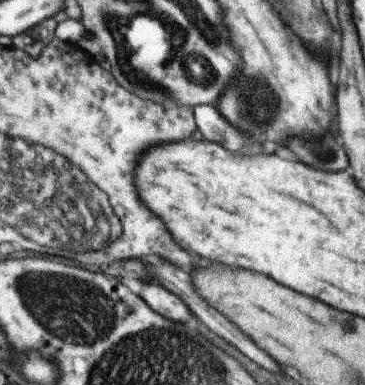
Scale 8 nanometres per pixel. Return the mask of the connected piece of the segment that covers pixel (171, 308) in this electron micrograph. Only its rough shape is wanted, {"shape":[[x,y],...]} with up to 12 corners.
{"shape":[[153,280],[141,297],[167,319],[195,316],[178,295]]}

